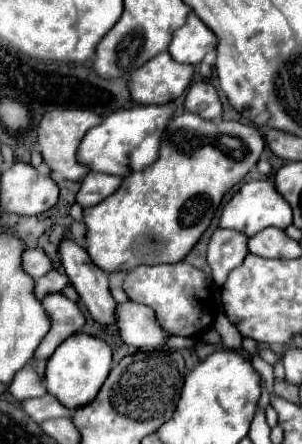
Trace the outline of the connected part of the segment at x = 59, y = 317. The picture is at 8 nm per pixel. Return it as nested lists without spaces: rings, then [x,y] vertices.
[[[61,293],[45,297],[41,305],[51,319],[51,329],[37,347],[37,359],[47,359],[67,337],[71,337],[85,325],[85,317],[79,307]]]

